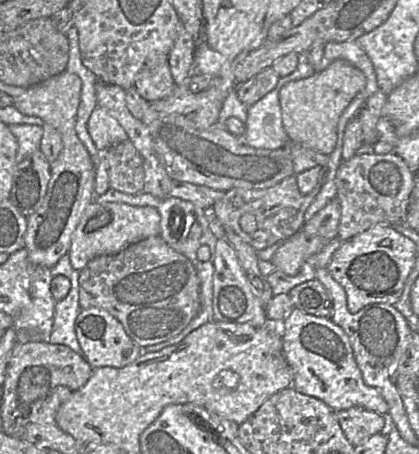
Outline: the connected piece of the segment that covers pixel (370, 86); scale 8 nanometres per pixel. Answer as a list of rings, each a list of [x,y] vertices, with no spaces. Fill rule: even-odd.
[[[356,41],[328,42],[324,45],[324,55],[318,71],[328,67],[335,60],[344,60],[361,70],[366,78],[365,87],[351,101],[343,111],[337,127],[337,143],[335,149],[329,154],[328,166],[337,175],[338,168],[342,162],[342,151],[344,145],[344,133],[346,126],[364,105],[365,101],[378,91],[377,76],[373,64],[367,53]]]

